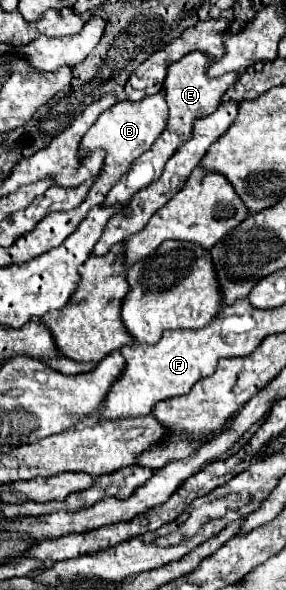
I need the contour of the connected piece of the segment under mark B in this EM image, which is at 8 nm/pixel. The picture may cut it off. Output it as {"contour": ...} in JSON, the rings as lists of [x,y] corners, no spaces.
{"contour":[[[163,92],[153,94],[151,98],[143,98],[143,102],[123,100],[123,102],[117,102],[115,106],[111,106],[109,110],[105,110],[97,118],[97,122],[87,130],[87,134],[81,140],[81,148],[79,148],[79,158],[89,156],[95,150],[105,150],[107,152],[103,168],[101,168],[101,174],[95,178],[93,186],[89,188],[83,206],[99,206],[99,204],[103,204],[107,192],[129,170],[131,162],[153,146],[153,142],[163,132],[165,124],[167,124],[167,104],[165,104],[165,98],[163,98]]]}

